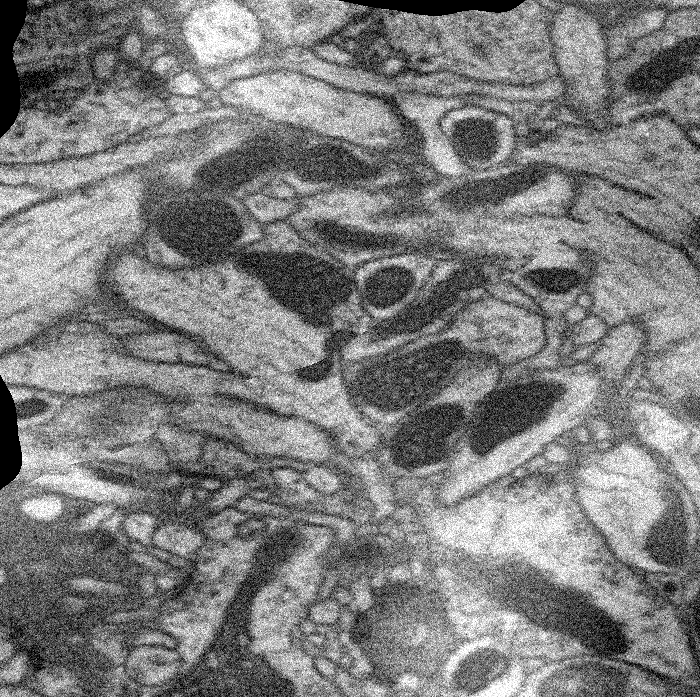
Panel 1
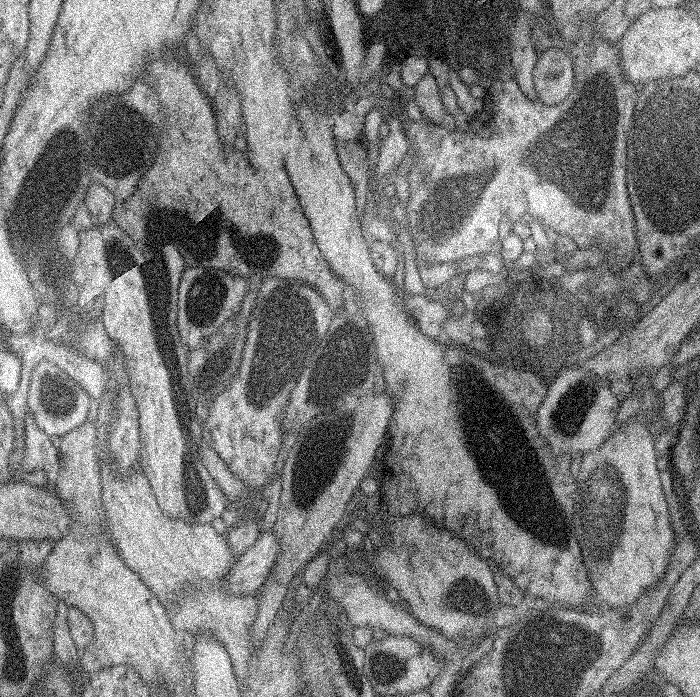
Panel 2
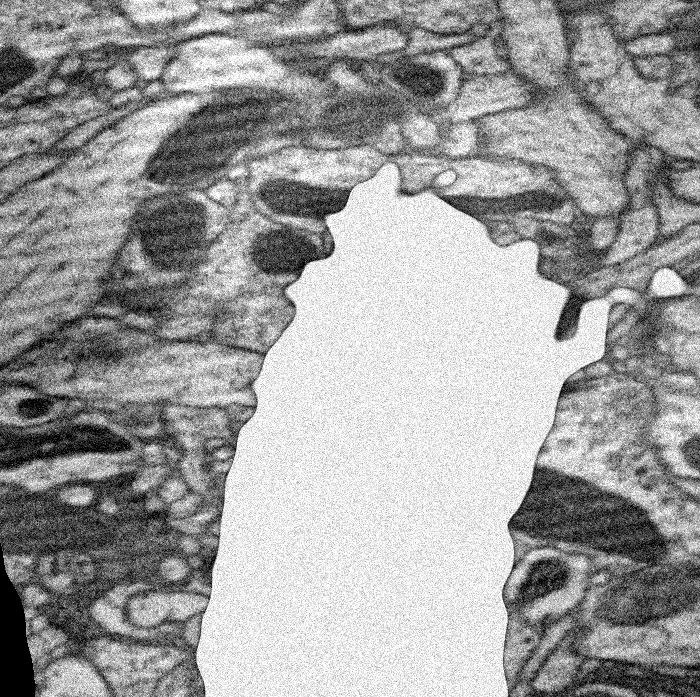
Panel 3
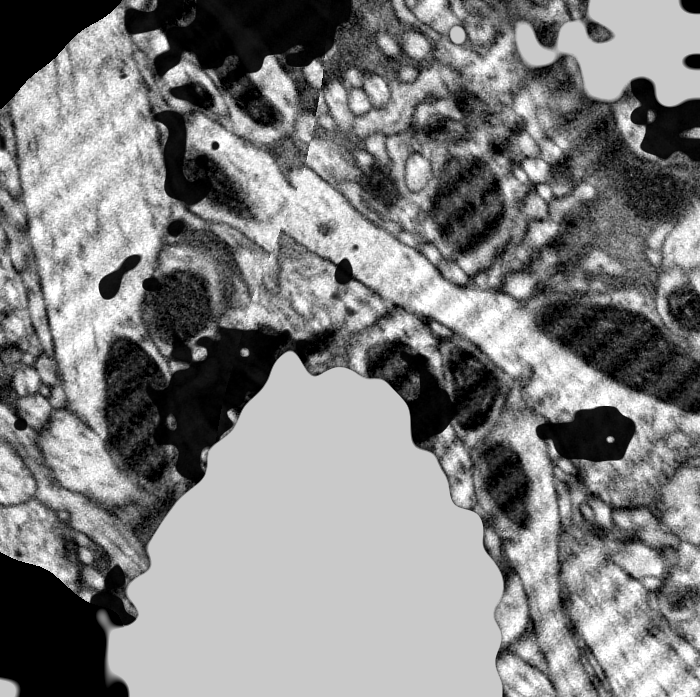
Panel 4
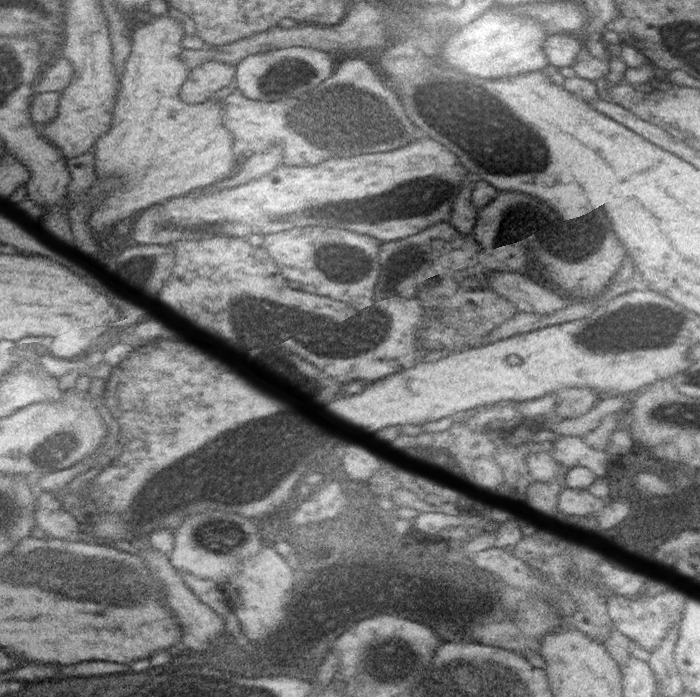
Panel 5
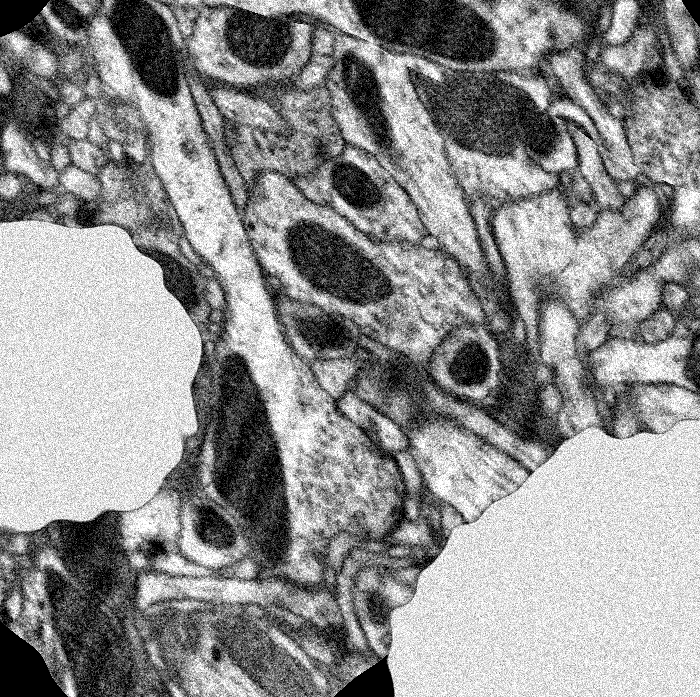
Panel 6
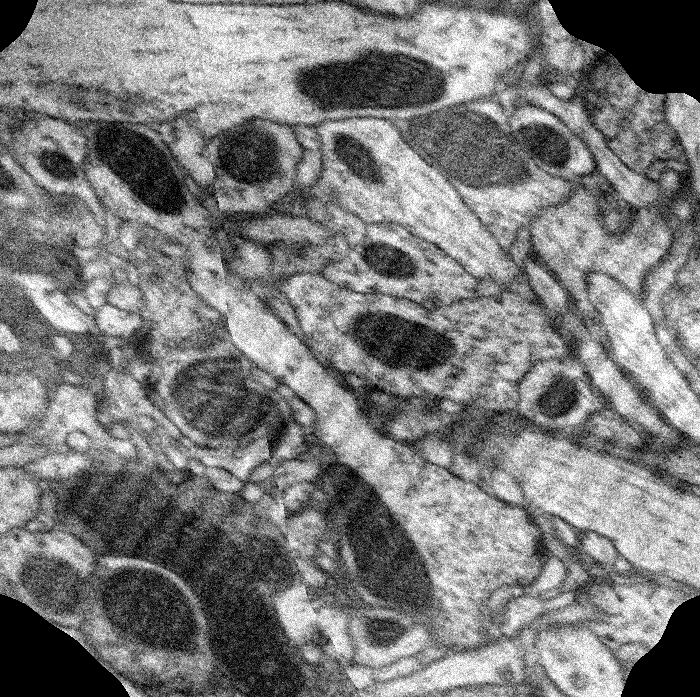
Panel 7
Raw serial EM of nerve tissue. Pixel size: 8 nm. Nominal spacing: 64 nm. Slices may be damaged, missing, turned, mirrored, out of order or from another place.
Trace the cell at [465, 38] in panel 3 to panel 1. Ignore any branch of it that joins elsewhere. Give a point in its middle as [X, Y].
[423, 112]

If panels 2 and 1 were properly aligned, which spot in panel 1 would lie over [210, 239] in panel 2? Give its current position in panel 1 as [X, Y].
[326, 297]

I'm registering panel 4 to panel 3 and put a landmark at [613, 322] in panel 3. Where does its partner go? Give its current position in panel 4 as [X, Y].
[557, 529]

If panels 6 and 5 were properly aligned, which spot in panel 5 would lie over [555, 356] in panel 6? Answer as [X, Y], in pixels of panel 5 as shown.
[88, 206]

